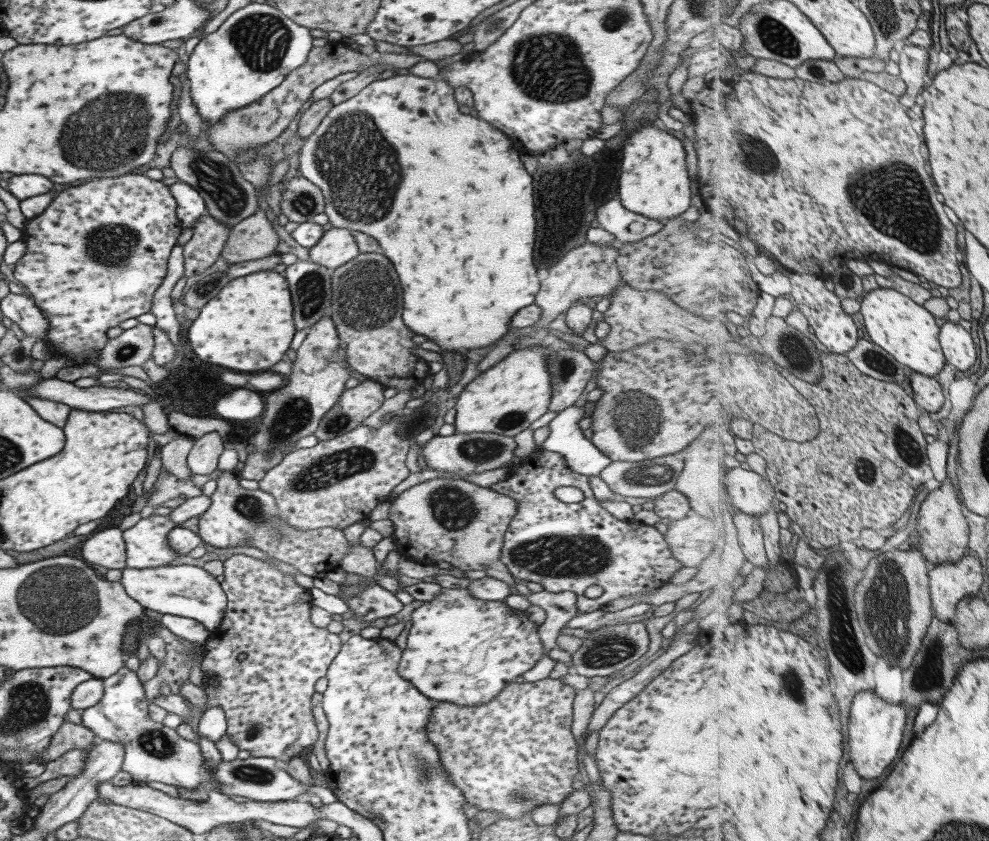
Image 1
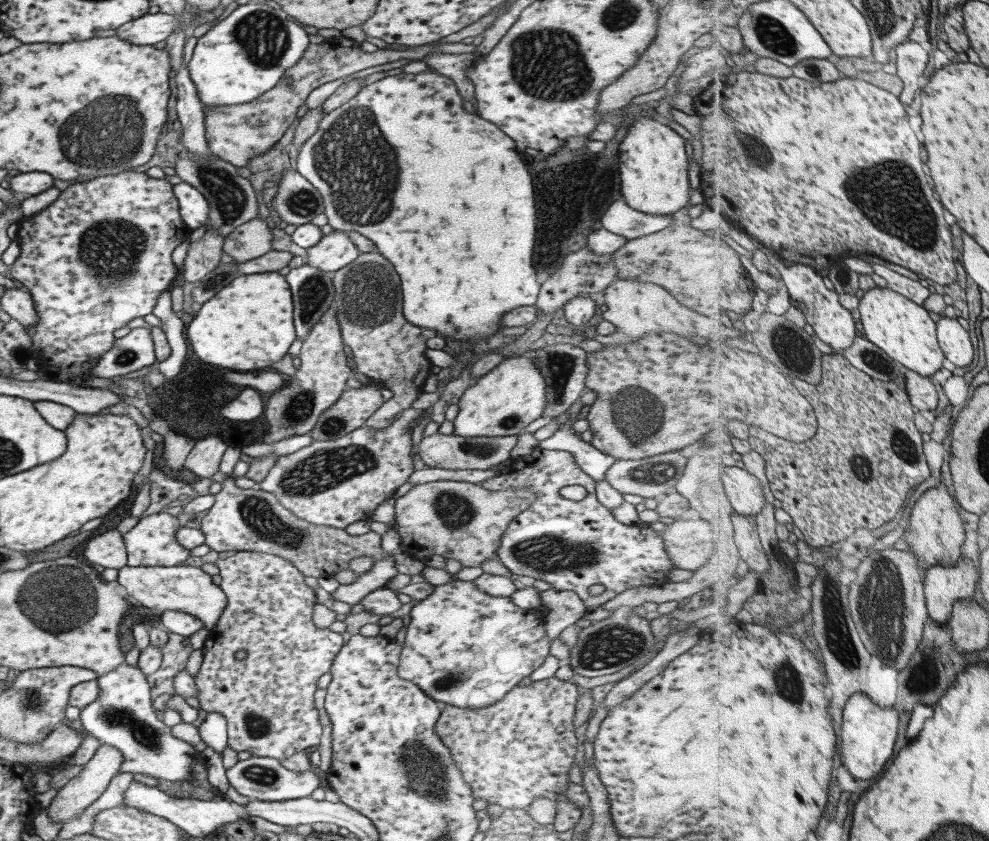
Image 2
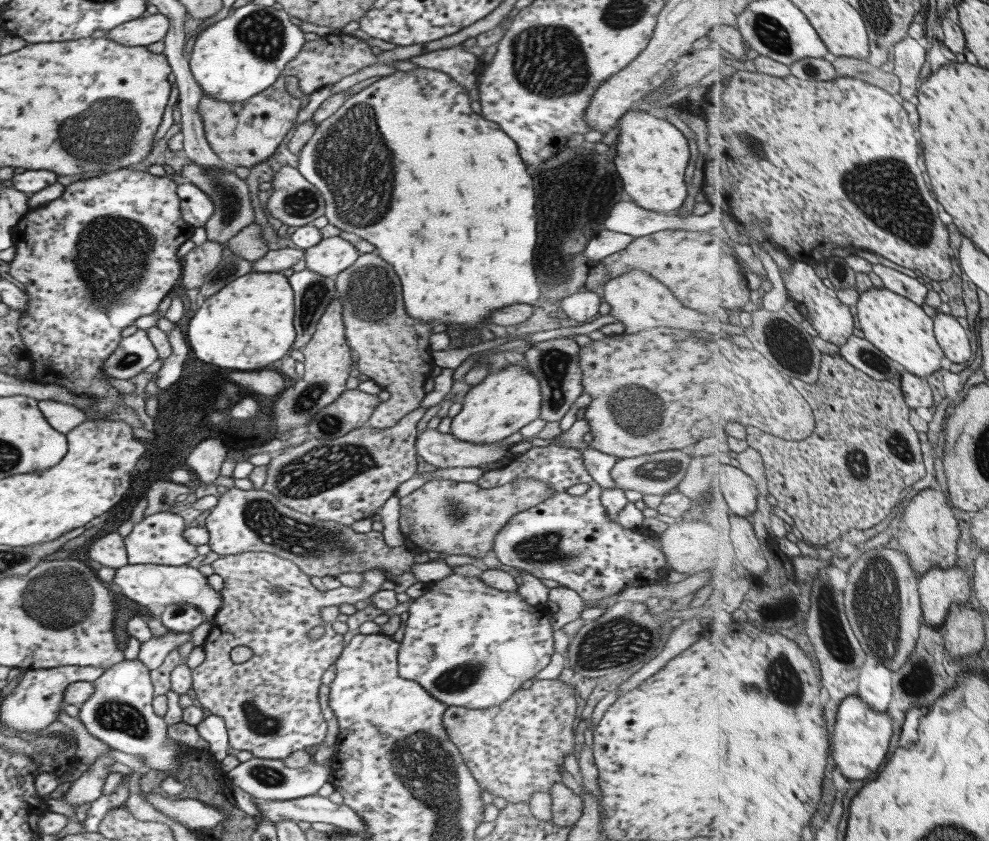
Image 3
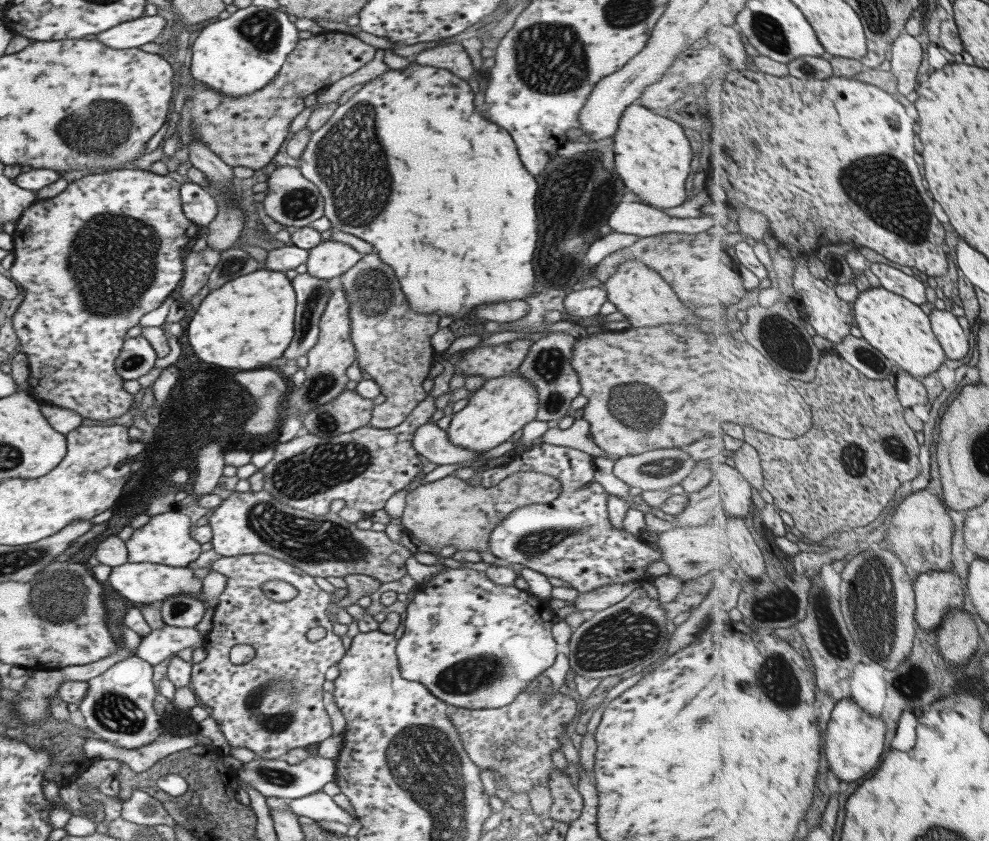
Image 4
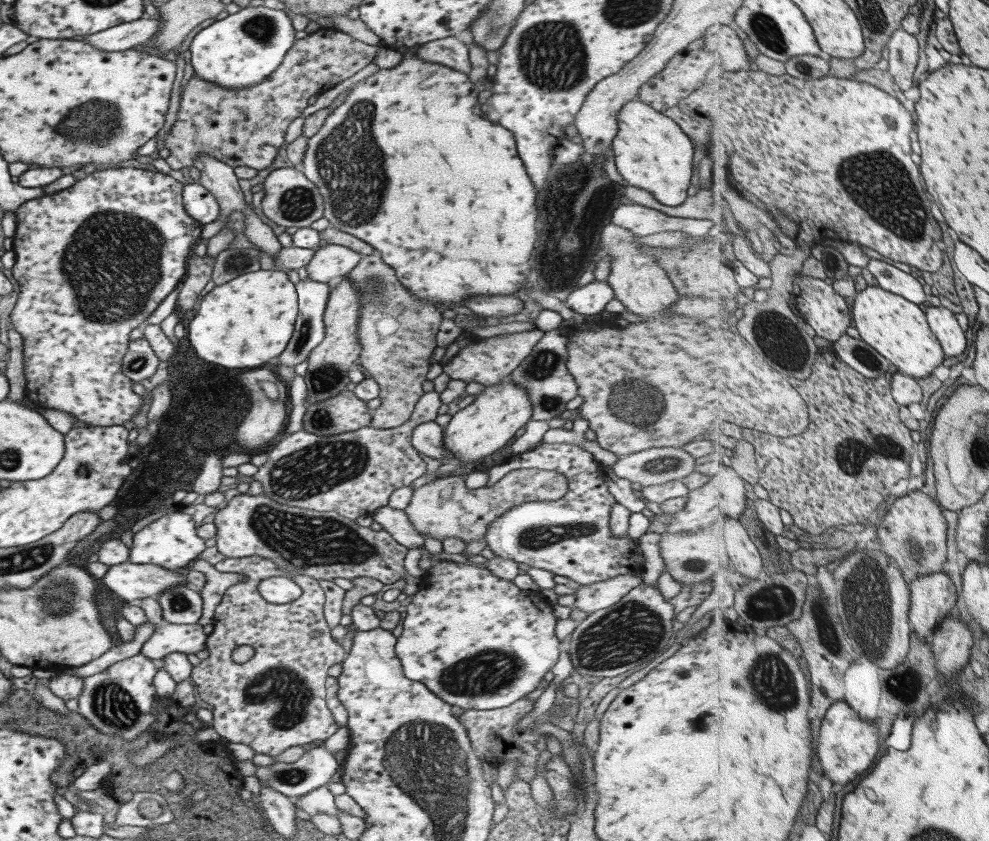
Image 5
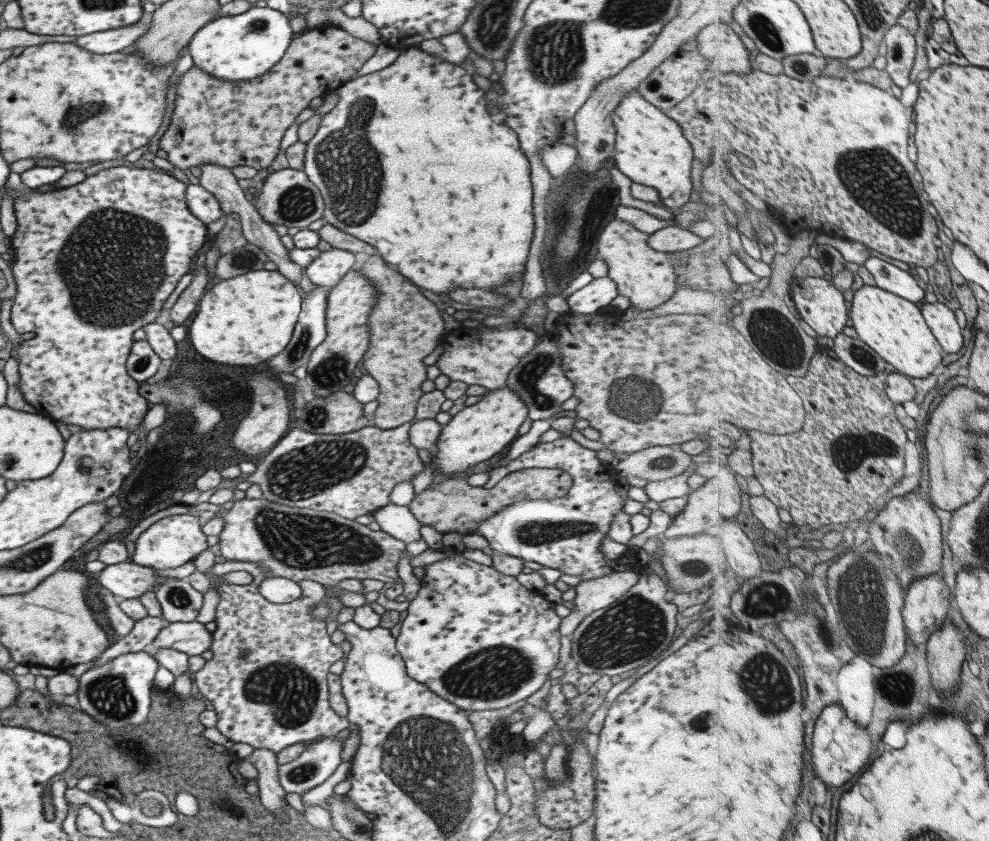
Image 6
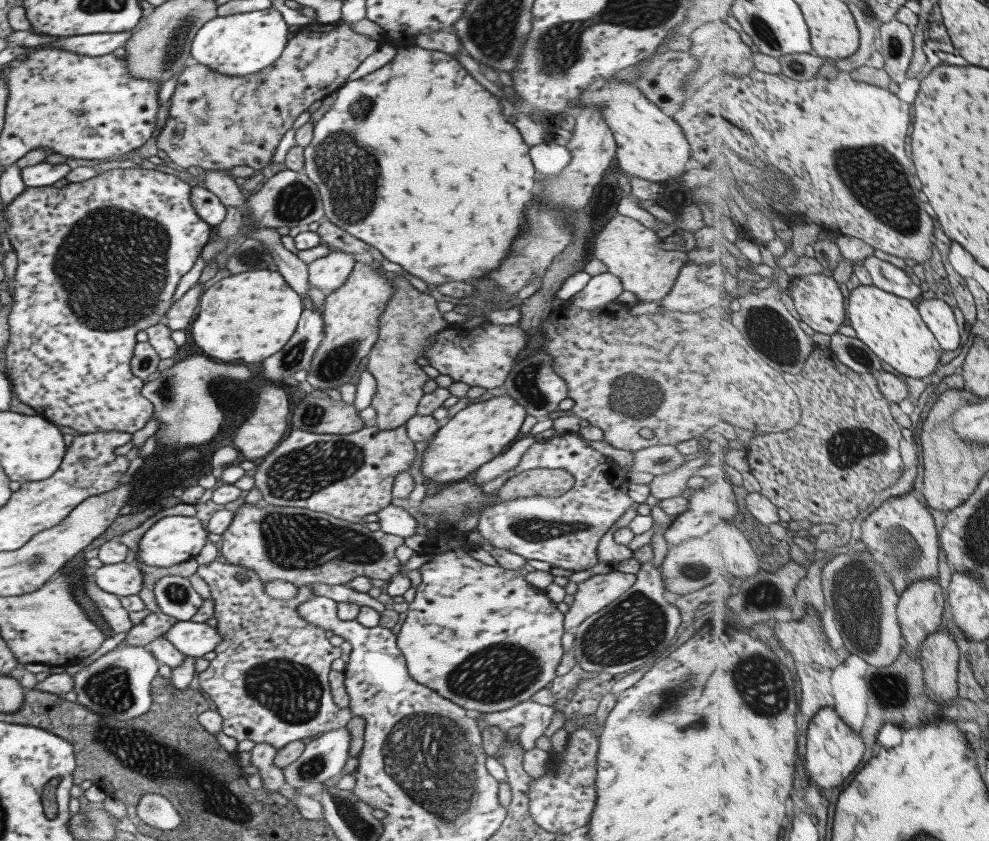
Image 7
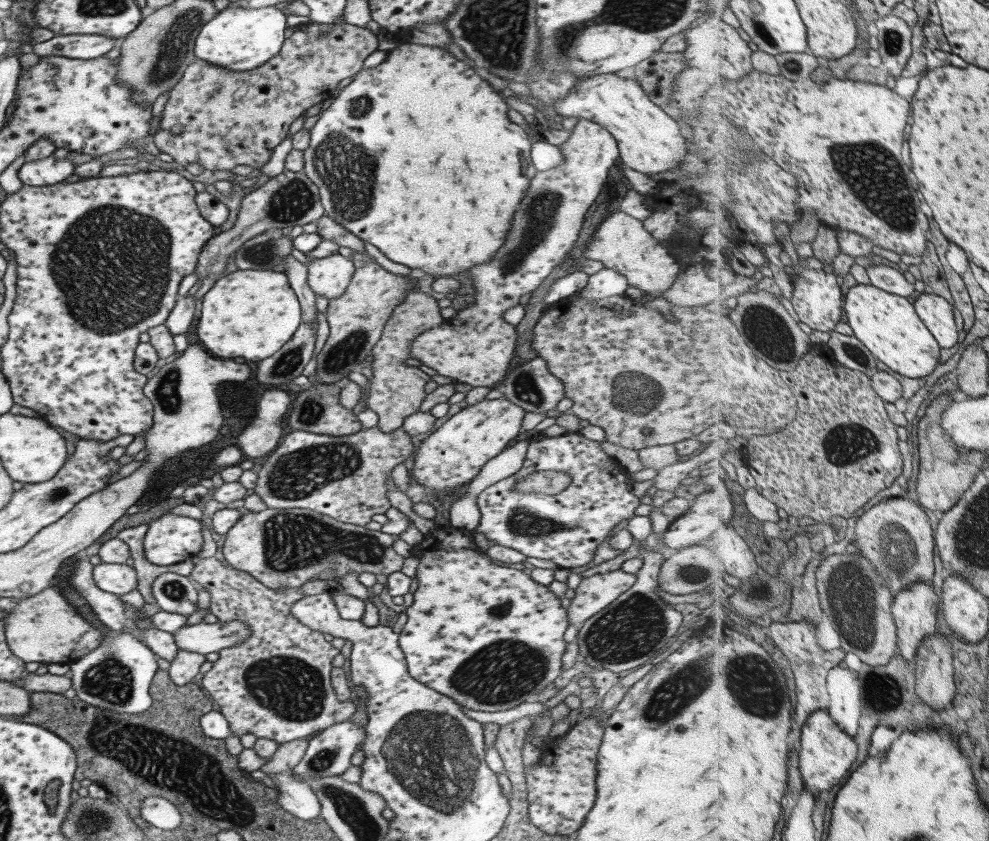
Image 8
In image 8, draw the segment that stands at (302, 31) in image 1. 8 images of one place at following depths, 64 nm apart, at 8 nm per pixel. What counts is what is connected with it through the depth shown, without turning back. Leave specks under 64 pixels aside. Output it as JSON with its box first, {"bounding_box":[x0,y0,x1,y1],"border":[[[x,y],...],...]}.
{"bounding_box":[193,7,286,73],"border":[[[273,7],[250,10],[233,8],[217,12],[204,26],[201,26],[193,42],[195,59],[217,65],[235,73],[245,73],[265,65],[276,56],[283,45],[283,31],[286,19],[283,13]]]}

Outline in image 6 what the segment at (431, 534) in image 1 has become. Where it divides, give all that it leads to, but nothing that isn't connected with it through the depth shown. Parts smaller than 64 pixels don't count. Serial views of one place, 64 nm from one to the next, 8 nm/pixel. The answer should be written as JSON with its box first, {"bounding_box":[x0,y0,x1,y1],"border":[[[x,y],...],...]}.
{"bounding_box":[408,468,571,535],"border":[[[526,468],[506,474],[493,488],[472,488],[461,478],[448,478],[431,486],[411,500],[408,510],[420,525],[429,525],[435,532],[442,535],[458,532],[461,535],[473,534],[479,523],[495,513],[499,513],[505,506],[524,499],[554,500],[562,498],[571,487],[571,478],[564,470]]]}

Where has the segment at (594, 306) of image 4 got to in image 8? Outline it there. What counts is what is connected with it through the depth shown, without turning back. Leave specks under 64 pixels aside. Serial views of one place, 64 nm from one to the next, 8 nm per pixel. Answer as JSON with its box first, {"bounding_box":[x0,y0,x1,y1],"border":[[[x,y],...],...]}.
{"bounding_box":[578,268,627,300],"border":[[[602,268],[589,275],[586,285],[578,293],[587,300],[601,300],[622,294],[627,287],[627,279],[623,275],[610,268]]]}

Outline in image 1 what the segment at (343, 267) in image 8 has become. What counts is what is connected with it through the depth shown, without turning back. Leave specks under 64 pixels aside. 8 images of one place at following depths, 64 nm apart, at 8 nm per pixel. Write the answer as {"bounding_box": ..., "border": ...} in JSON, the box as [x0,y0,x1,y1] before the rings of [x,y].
{"bounding_box":[308,227,359,270],"border":[[[331,227],[309,248],[308,254],[312,263],[333,270],[359,253],[352,231]]]}

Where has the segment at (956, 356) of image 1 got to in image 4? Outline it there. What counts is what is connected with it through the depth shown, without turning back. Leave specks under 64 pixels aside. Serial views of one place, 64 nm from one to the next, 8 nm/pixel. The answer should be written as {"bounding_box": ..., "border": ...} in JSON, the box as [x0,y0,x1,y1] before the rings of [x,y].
{"bounding_box":[928,308,969,360],"border":[[[928,308],[932,327],[949,359],[961,360],[969,354],[969,338],[959,318],[947,310]]]}

